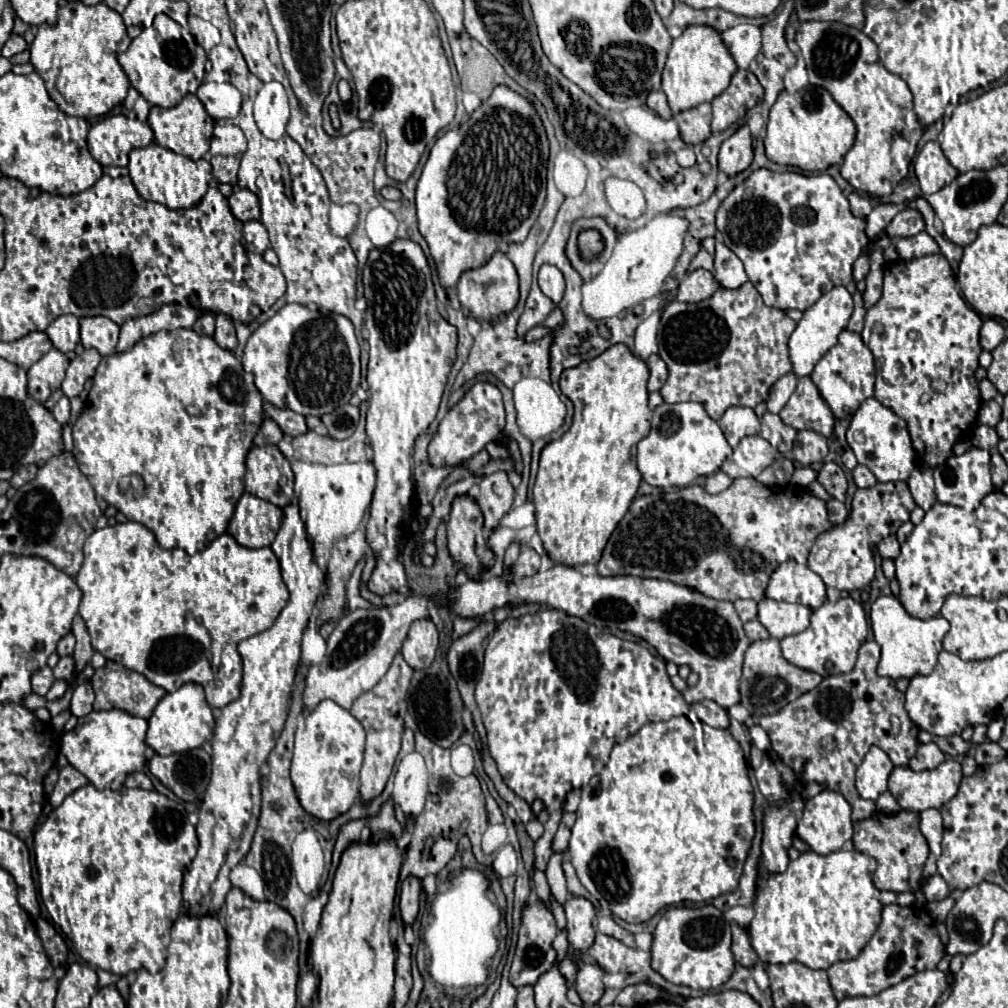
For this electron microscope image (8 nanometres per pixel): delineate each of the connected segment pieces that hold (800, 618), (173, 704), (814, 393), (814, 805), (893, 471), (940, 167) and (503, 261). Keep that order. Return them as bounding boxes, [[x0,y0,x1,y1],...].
[[758,598,812,638],[146,684,214,756],[778,376,834,436],[796,790,852,854],[846,398,916,482],[914,142,958,196],[458,250,518,318]]

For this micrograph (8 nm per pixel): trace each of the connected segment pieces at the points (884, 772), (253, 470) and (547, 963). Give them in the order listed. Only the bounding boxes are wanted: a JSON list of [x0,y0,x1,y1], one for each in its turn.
[[856,746,892,800],[246,444,294,508],[510,900,558,988]]

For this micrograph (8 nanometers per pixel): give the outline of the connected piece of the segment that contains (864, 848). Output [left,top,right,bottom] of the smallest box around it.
[854,810,928,892]

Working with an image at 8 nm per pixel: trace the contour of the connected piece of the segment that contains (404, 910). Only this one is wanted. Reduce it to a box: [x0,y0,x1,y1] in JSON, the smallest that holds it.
[400,876,422,924]

